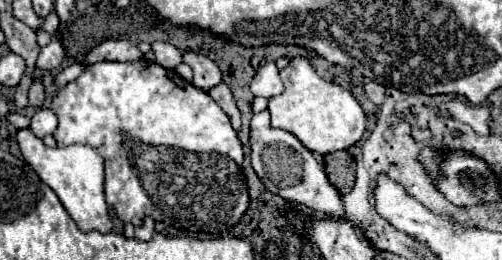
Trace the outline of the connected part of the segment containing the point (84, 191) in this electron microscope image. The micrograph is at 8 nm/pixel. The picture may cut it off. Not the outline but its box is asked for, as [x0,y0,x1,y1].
[16,128,112,232]

